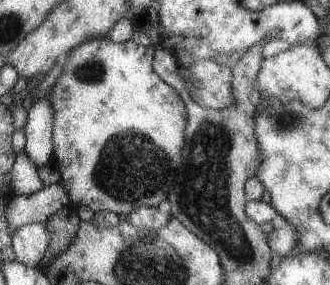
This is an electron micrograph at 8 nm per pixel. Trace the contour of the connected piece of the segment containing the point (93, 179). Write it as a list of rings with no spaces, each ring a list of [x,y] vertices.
[[[132,39],[123,43],[87,40],[59,61],[61,73],[48,94],[52,106],[51,163],[58,170],[59,183],[66,188],[69,205],[93,213],[110,210],[126,218],[138,206],[157,206],[172,188],[184,140],[185,98],[152,70],[156,47],[137,45]]]

